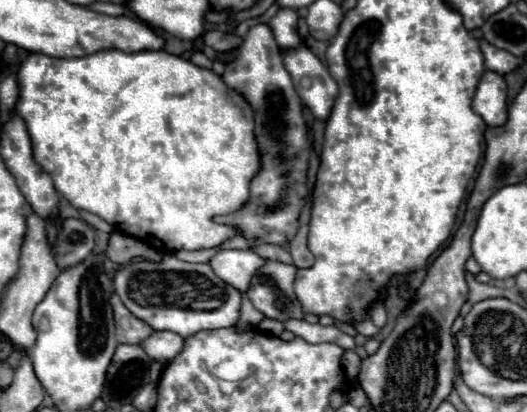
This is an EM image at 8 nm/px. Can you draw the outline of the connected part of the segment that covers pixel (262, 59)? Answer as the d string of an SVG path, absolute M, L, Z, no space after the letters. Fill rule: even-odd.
M257 23L249 29L237 57L225 67L223 81L239 91L255 111L255 135L263 151L263 171L251 181L251 199L241 211L217 217L219 223L237 225L241 235L259 237L271 245L287 245L297 231L297 217L307 195L307 161L309 139L303 119L301 99L291 83L279 45L267 23Z

